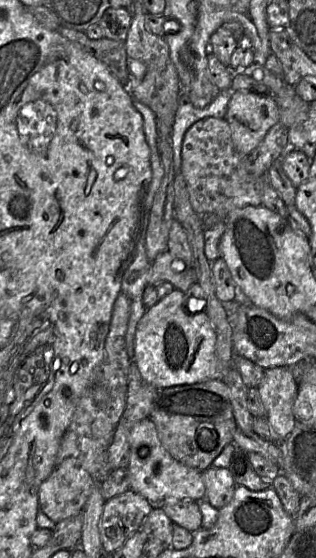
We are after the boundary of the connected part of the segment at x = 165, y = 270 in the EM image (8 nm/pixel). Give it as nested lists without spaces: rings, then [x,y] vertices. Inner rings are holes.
[[[167,250],[152,261],[148,272],[147,284],[154,286],[159,282],[169,282],[175,289],[186,292],[197,282],[197,274],[193,267],[186,266]]]

